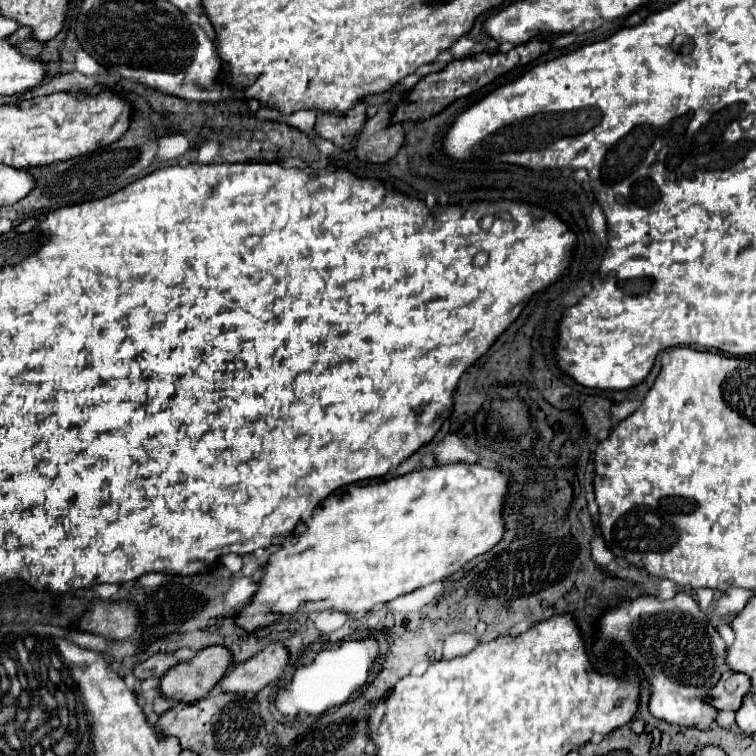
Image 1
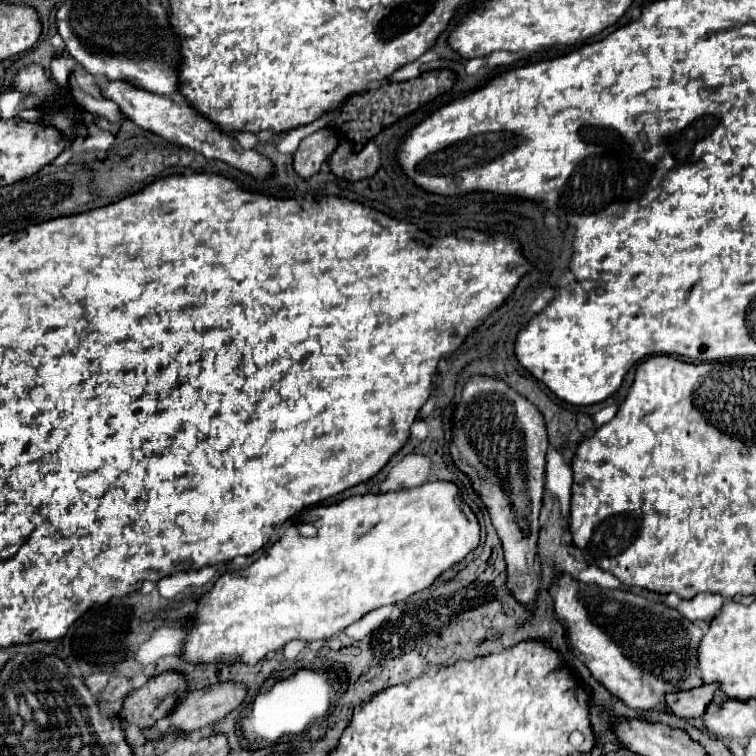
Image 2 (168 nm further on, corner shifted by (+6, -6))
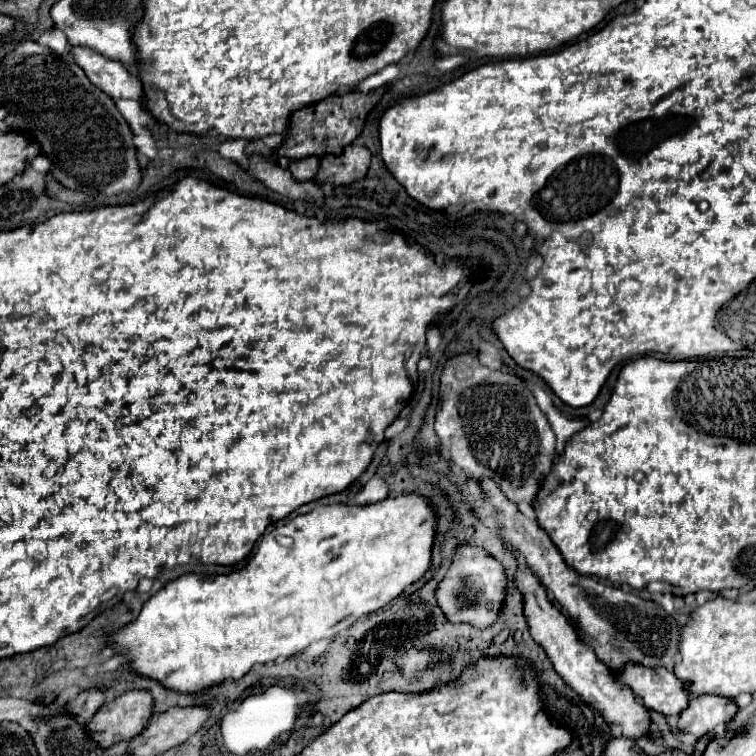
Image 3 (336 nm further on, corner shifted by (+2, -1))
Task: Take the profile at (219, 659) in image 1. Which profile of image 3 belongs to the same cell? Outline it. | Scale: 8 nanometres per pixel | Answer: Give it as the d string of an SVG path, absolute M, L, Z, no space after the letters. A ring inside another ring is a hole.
M127 691L101 705L87 723L87 735L105 749L119 741L129 741L139 735L151 719L151 707L153 699L147 691Z

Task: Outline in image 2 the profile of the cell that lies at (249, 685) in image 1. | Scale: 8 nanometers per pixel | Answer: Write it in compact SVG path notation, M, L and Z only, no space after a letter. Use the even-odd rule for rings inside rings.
M219 682L201 690L187 692L173 710L171 728L195 732L225 718L231 710L239 708L247 698L247 684Z

